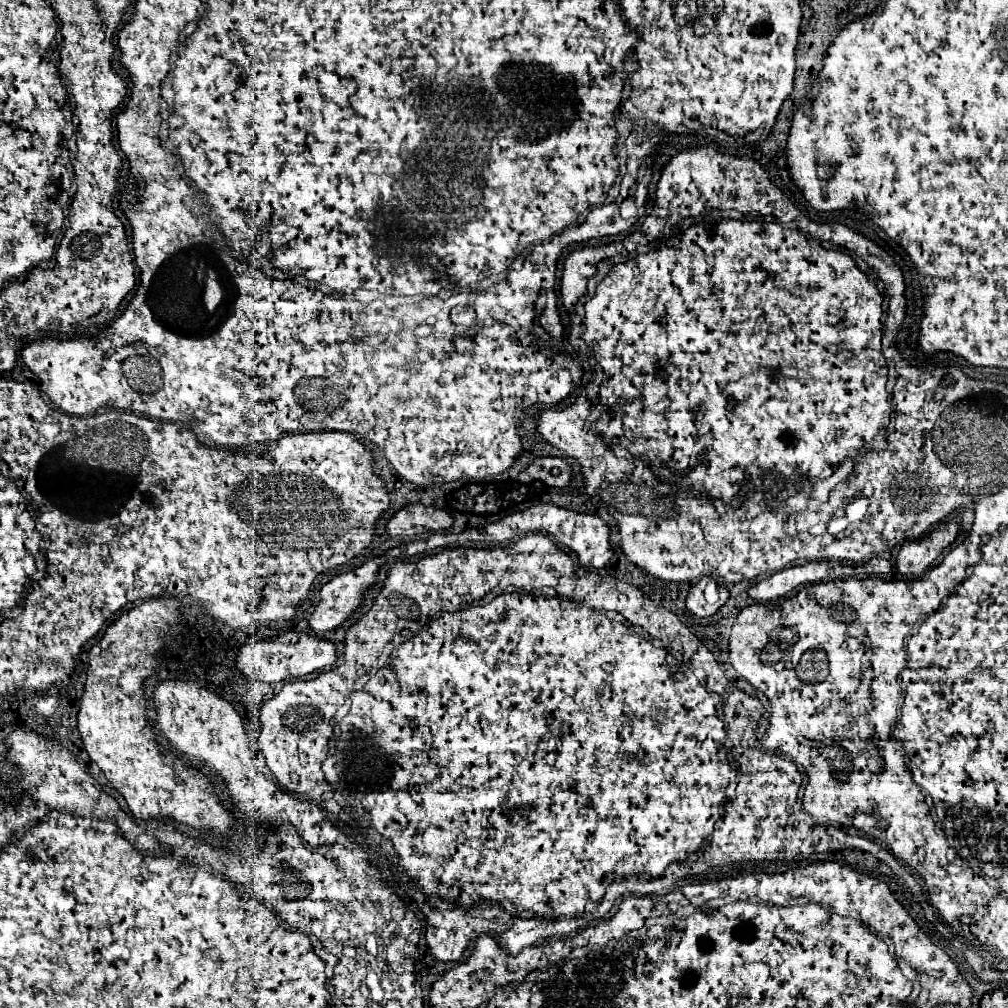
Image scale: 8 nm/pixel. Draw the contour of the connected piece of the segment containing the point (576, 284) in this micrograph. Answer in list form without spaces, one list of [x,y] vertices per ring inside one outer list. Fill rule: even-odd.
[[[608,244],[597,248],[584,247],[567,257],[559,290],[564,308],[575,309],[577,303],[583,303],[583,297],[587,295],[587,279],[596,274],[599,261],[611,257],[610,249]]]

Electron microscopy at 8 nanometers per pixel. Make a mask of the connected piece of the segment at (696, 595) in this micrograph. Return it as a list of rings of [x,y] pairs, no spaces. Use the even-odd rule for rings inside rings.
[[[705,576],[687,595],[687,609],[697,617],[709,617],[725,604],[727,597],[726,588],[722,588],[712,577]]]

